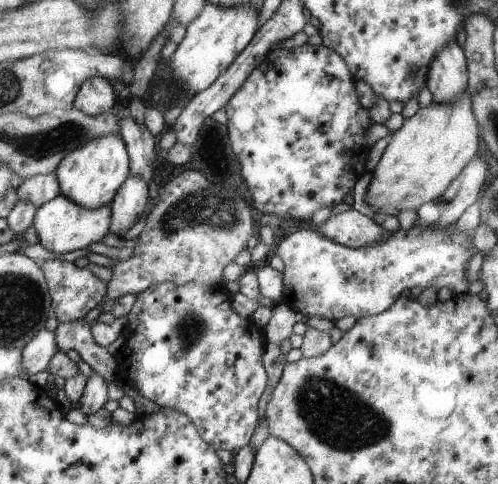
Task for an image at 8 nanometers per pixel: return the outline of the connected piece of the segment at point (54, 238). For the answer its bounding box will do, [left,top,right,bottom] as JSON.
[33,193,112,254]

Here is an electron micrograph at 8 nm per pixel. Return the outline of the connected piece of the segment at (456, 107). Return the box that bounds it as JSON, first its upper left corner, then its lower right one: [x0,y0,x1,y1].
[364,90,482,216]

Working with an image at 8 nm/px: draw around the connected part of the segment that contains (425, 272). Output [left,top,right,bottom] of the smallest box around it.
[273,220,474,323]

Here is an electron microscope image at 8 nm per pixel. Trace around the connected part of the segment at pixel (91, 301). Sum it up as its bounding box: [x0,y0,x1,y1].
[42,259,106,323]

